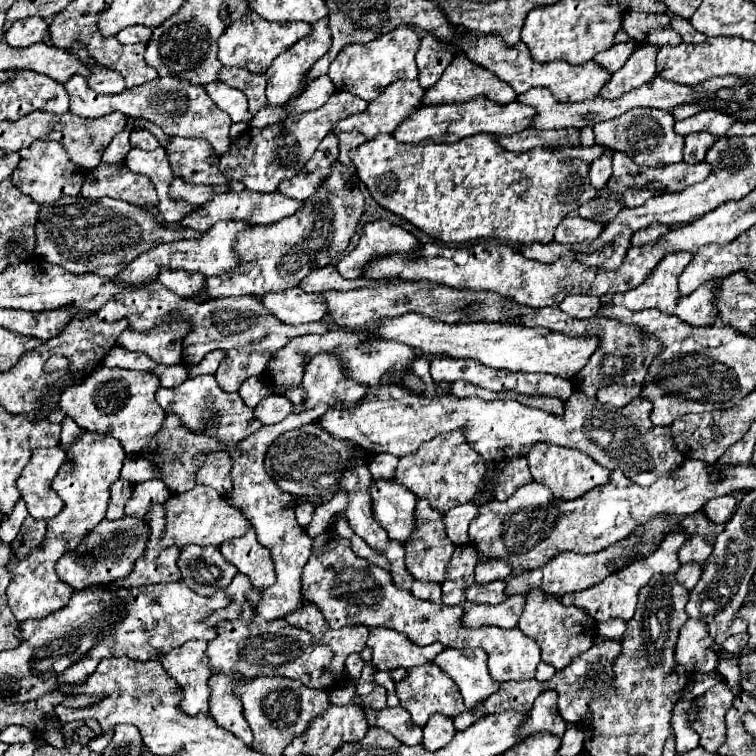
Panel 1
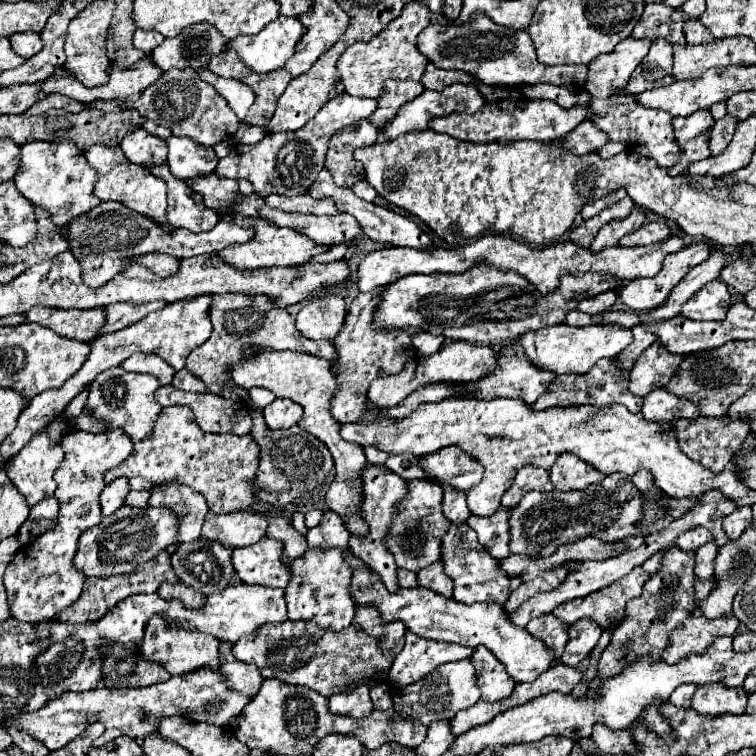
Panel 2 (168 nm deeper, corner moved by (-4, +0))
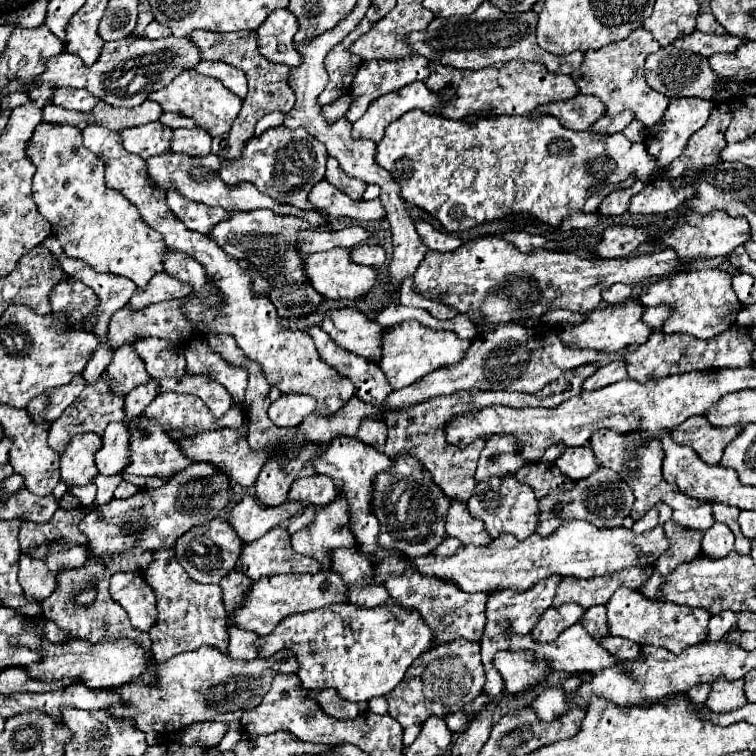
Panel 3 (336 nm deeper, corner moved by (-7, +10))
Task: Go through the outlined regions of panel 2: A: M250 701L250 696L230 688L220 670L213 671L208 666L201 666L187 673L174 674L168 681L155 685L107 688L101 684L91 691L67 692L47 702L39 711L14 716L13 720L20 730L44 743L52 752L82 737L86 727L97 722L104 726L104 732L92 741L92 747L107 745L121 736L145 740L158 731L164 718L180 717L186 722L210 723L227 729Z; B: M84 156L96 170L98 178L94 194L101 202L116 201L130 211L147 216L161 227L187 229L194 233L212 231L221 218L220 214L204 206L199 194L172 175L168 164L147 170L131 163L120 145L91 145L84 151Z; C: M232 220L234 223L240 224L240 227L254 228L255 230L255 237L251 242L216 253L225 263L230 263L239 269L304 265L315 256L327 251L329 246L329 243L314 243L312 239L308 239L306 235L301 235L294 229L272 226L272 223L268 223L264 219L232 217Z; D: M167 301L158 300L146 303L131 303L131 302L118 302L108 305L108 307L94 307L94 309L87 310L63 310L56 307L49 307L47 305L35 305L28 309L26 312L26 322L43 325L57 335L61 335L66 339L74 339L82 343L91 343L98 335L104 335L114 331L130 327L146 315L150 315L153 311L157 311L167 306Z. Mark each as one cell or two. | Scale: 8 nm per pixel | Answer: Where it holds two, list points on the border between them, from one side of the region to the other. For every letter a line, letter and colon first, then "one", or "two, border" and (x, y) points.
A: one
B: two, border (148, 170), (158, 176), (167, 188), (165, 213), (166, 219), (172, 227)
C: one
D: two, border (106, 307), (105, 321), (99, 330), (100, 333)

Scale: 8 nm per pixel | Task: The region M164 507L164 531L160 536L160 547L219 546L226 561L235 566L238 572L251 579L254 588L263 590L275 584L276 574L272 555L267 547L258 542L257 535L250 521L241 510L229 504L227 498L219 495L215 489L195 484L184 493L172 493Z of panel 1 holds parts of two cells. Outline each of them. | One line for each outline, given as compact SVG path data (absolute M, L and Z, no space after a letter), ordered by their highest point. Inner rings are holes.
M195 484L184 493L172 493L164 507L164 531L160 536L160 547L218 546L229 539L243 536L250 527L250 521L241 510L229 504L227 498L219 495L215 489Z
M253 526L248 527L243 536L229 539L218 546L225 560L238 572L247 575L254 588L263 590L275 584L272 555L267 547L258 542Z

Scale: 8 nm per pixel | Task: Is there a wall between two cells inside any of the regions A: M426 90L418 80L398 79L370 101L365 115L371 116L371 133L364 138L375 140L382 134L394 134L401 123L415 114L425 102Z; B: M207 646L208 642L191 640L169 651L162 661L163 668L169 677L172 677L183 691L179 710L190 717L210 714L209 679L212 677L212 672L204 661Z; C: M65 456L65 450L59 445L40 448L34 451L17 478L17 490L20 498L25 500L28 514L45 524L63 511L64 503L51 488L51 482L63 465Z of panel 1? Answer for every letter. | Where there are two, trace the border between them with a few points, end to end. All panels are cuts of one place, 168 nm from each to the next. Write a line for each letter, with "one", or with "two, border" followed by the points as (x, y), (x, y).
A: one
B: one
C: one

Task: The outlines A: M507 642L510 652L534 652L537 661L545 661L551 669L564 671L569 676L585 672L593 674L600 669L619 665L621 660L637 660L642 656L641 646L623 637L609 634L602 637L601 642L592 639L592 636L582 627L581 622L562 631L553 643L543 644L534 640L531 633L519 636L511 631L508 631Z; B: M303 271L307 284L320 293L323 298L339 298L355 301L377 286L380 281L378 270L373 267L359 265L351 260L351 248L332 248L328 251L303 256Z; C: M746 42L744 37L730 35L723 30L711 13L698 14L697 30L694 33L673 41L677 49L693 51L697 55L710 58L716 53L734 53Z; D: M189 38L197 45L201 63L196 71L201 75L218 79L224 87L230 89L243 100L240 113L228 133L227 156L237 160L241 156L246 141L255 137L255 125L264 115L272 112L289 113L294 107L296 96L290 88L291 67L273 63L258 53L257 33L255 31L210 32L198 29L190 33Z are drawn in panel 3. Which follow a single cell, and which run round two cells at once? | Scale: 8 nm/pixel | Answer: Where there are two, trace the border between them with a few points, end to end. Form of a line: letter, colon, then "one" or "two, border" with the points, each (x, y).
A: two, border (599, 642), (604, 649), (621, 659)
B: one
C: two, border (697, 30), (707, 33), (720, 33), (724, 31)
D: two, border (201, 60), (221, 60), (238, 68), (246, 77), (248, 85), (248, 91), (243, 99)

